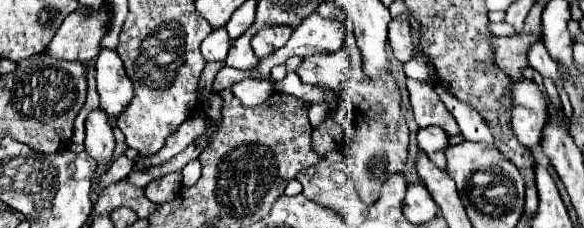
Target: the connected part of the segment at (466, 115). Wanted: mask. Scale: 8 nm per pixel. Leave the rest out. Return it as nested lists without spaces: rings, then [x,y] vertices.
[[[438,84],[434,86],[434,90],[440,96],[440,100],[444,102],[444,106],[450,110],[450,114],[456,118],[456,124],[460,126],[460,132],[466,140],[486,142],[488,146],[494,144],[494,138],[492,138],[488,124],[482,120],[482,116],[470,104],[460,102],[456,96],[452,96],[446,88],[442,88]]]

